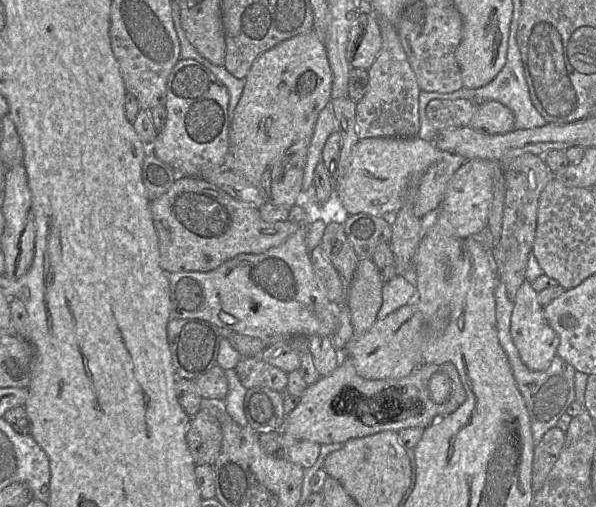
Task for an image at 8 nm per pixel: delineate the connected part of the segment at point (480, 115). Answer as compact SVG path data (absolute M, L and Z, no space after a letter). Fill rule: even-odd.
M485 101L477 104L469 126L486 134L507 133L514 130L514 114L498 101Z

